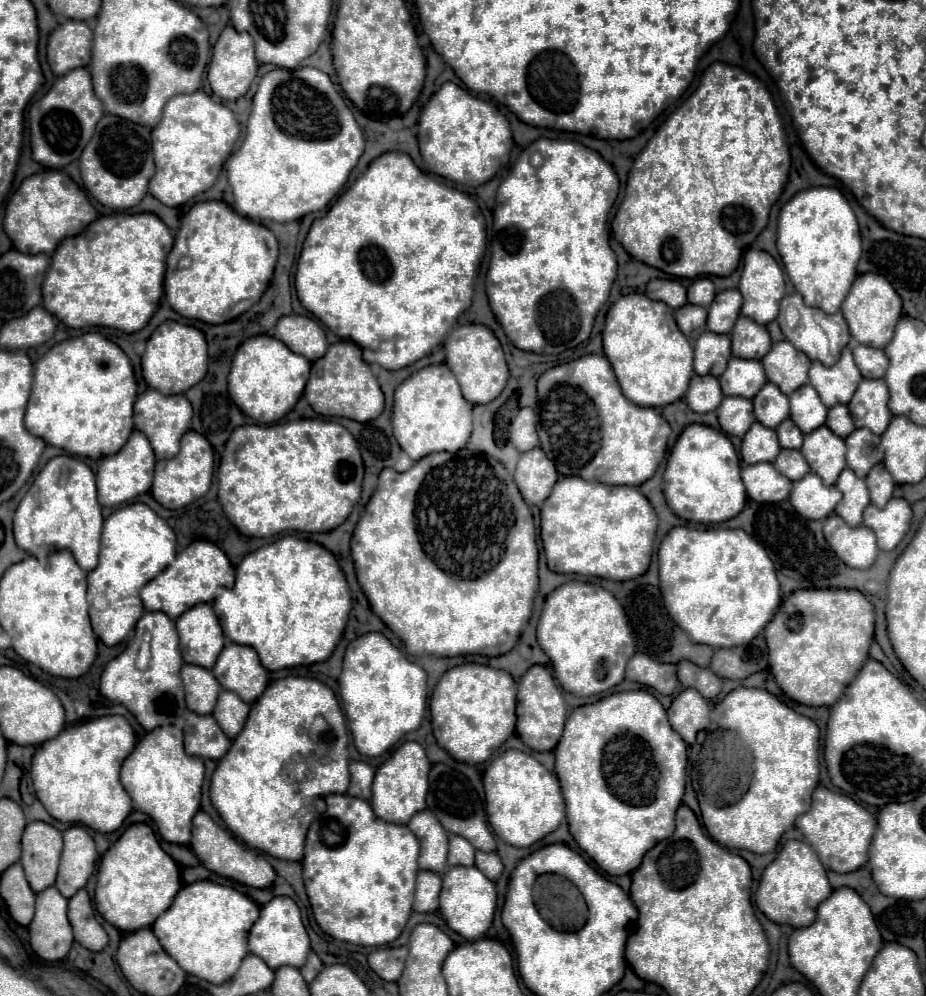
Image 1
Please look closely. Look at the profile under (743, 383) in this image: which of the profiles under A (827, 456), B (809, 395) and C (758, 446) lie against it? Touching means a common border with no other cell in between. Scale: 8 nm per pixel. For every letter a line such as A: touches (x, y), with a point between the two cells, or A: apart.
A: apart
B: apart
C: apart

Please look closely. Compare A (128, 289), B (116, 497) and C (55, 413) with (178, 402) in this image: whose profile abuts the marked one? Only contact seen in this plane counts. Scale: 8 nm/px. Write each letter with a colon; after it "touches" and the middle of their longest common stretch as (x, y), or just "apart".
A: apart
B: touches (149, 442)
C: touches (133, 411)

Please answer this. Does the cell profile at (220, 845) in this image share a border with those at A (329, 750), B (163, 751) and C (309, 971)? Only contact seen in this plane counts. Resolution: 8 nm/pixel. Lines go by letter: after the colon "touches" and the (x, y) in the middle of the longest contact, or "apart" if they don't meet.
A: touches (259, 851)
B: touches (191, 827)
C: apart

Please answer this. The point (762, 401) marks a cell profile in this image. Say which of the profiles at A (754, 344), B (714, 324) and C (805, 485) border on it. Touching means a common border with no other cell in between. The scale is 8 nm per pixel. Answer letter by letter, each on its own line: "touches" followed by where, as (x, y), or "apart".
A: apart
B: apart
C: apart

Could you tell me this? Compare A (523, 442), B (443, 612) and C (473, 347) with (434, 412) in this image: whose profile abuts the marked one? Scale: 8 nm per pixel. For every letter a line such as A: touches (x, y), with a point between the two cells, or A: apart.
A: apart
B: touches (439, 451)
C: touches (458, 384)

